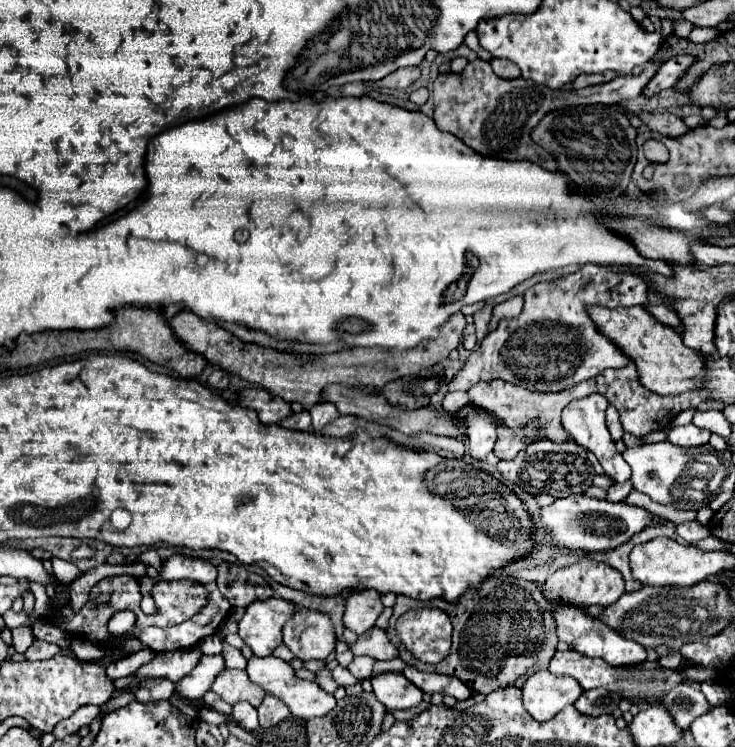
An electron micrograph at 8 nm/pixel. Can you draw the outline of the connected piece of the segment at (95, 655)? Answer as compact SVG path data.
M81 637L72 638L71 652L81 662L99 662L105 656L103 648L99 648L99 645L91 644L91 642L87 642Z

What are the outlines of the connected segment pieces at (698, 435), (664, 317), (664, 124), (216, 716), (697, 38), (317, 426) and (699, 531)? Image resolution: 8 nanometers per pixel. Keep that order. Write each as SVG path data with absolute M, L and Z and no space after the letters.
M695 424L675 426L669 430L669 442L677 446L703 446L709 442L709 438L711 438L711 432L697 428Z
M661 304L661 306L645 306L659 322L663 322L665 326L671 326L671 328L675 328L675 330L679 330L679 326L681 326L681 318L677 316L677 312L671 308L671 306L665 306L665 304Z
M639 112L637 116L651 130L657 130L663 136L677 136L677 134L683 134L685 130L689 130L689 126L683 122L683 118L675 116L671 112L663 112L663 114L645 114L645 112Z
M207 706L200 708L199 717L207 723L214 725L226 724L229 719L227 716L220 714Z
M695 28L695 30L691 32L689 40L691 40L691 42L695 42L695 44L705 44L705 42L715 40L715 36L717 36L717 34L719 34L719 32L717 32L717 28Z
M319 402L319 406L313 406L309 410L309 414L311 414L311 420L313 420L313 430L321 432L323 426L327 426L329 422L333 422L339 416L339 410L329 402Z
M697 520L693 522L683 522L683 524L677 524L675 526L675 534L687 542L699 542L703 538L709 536L709 528L707 526L701 526Z

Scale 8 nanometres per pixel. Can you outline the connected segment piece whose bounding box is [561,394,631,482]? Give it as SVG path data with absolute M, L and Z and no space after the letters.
M591 394L591 396L585 396L585 398L579 398L575 402L569 402L561 414L561 424L563 428L567 430L567 434L577 442L581 444L585 450L591 450L597 460L601 462L605 474L615 480L615 482L627 482L629 476L631 476L631 468L629 464L623 460L623 456L615 450L615 442L605 426L605 410L607 410L609 402L607 398L603 398L603 394Z

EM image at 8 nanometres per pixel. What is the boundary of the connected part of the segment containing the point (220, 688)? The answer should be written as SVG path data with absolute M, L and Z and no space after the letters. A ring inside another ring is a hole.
M225 668L215 678L211 690L217 692L227 704L247 700L249 704L253 704L257 708L265 698L265 692L247 678L245 670L233 670L233 668Z

